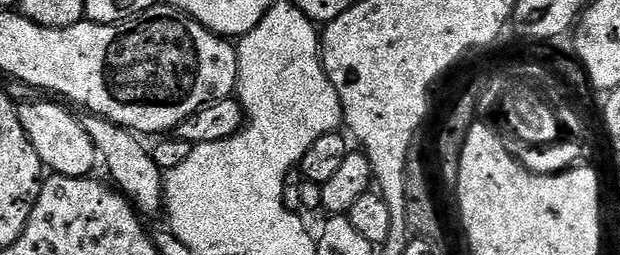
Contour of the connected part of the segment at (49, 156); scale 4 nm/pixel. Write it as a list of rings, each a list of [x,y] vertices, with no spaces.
[[[29,98],[16,109],[18,122],[22,122],[22,130],[26,130],[26,138],[30,138],[30,146],[38,154],[41,164],[49,173],[70,178],[91,177],[98,168],[98,157],[94,142],[90,142],[90,134],[86,134],[81,117],[67,112],[63,103],[52,98]]]

